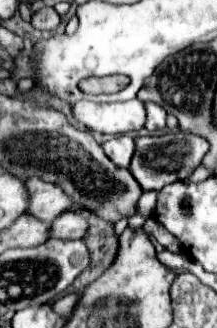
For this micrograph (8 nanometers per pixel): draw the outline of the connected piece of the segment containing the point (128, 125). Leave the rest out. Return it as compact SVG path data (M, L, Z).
M137 98L127 102L111 102L111 104L81 100L73 106L73 114L89 130L101 134L137 132L145 126L147 118L145 104Z

